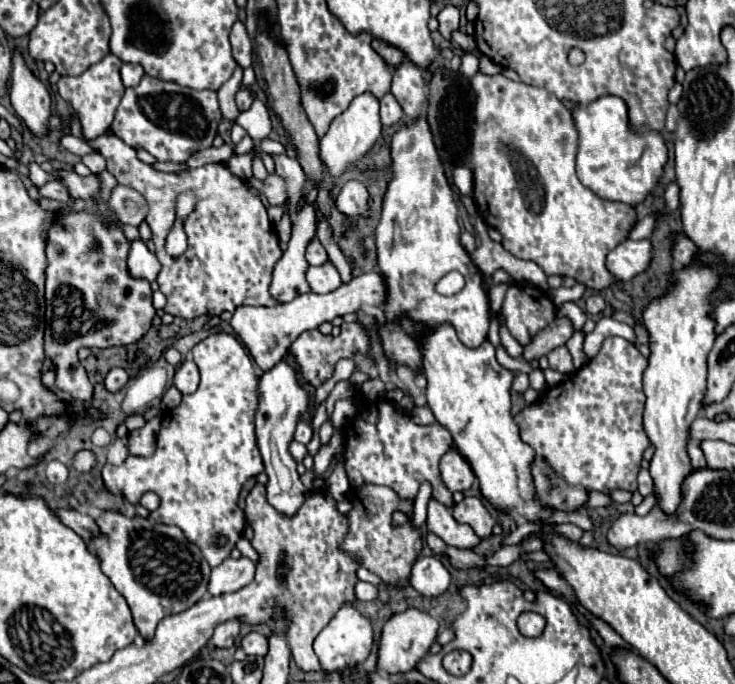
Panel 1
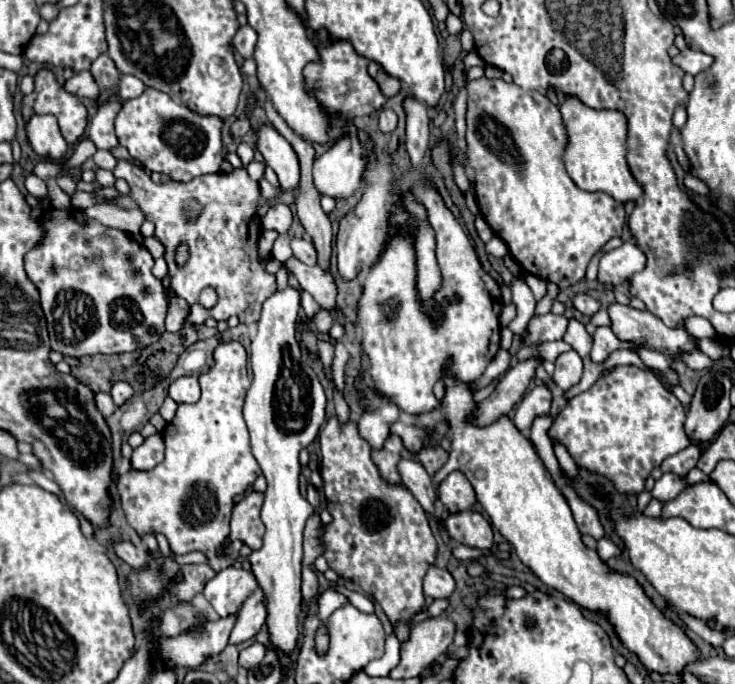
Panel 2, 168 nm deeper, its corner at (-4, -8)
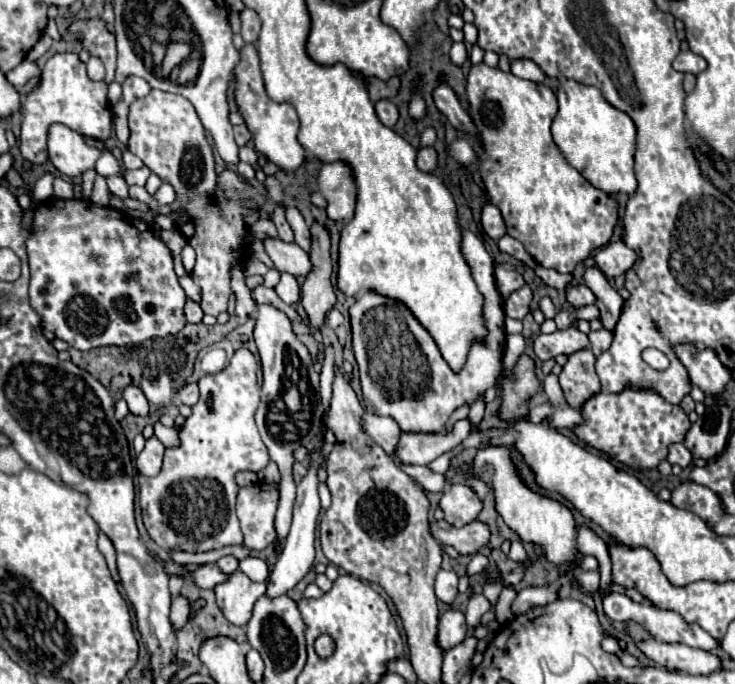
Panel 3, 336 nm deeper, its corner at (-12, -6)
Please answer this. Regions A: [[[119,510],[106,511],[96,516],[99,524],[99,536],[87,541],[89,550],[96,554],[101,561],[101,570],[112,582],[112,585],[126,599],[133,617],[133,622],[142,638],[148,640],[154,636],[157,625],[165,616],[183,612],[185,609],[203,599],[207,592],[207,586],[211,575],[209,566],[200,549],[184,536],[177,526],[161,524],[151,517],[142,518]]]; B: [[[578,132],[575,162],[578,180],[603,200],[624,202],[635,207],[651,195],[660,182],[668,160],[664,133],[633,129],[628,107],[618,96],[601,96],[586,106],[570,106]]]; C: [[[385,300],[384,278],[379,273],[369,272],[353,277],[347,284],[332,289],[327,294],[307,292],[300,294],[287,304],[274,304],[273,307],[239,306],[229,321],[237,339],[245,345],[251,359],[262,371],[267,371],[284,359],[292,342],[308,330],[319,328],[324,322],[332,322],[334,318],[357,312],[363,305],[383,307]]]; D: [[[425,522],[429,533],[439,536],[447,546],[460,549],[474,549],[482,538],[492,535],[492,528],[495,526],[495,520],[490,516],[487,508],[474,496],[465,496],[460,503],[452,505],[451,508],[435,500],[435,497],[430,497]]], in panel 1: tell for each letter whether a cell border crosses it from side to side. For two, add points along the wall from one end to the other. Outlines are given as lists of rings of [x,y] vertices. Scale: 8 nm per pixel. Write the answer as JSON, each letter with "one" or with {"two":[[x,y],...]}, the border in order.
{"A":"one","B":"one","C":"one","D":{"two":[[451,508],[451,515],[458,522],[465,523],[481,538]]}}

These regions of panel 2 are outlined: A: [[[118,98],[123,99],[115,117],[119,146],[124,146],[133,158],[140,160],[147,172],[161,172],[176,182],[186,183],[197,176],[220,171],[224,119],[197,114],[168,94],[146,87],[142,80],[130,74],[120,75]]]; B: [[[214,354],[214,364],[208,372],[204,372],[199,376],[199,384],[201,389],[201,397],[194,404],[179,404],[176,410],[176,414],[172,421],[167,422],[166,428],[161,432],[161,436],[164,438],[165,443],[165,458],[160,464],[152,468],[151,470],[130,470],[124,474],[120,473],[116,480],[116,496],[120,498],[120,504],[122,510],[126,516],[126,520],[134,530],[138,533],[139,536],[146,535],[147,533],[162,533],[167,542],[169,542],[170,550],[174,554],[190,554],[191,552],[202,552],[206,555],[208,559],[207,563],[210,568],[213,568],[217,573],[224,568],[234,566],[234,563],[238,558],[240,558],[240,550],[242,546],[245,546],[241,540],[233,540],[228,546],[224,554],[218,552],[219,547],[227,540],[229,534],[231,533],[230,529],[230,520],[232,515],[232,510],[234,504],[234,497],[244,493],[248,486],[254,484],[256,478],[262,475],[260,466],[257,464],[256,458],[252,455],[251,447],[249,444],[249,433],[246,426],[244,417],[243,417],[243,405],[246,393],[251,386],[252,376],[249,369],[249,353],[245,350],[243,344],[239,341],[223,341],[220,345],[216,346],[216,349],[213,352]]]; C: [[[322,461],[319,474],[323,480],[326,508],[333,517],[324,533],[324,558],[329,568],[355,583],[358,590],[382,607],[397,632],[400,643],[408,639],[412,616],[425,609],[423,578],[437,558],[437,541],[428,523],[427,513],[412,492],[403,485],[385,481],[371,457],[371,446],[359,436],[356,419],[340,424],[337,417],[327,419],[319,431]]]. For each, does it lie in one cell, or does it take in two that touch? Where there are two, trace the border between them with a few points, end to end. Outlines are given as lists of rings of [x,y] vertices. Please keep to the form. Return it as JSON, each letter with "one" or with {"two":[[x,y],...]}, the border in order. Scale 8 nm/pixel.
{"A":{"two":[[147,87],[136,97],[123,101]]},"B":"one","C":"one"}

